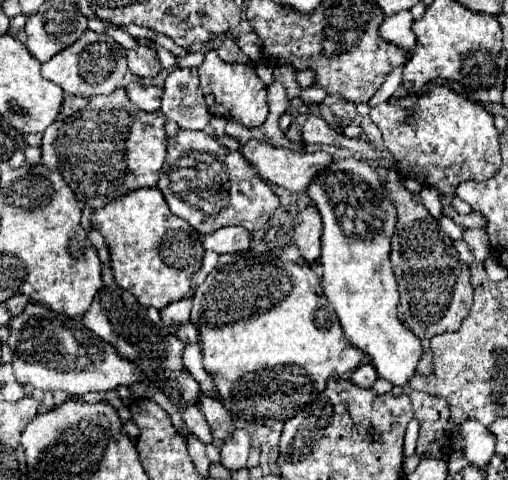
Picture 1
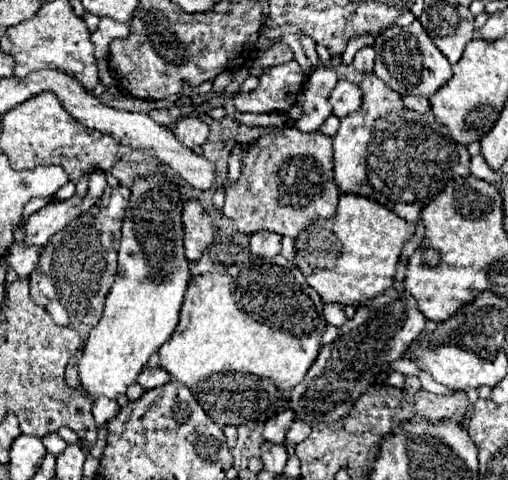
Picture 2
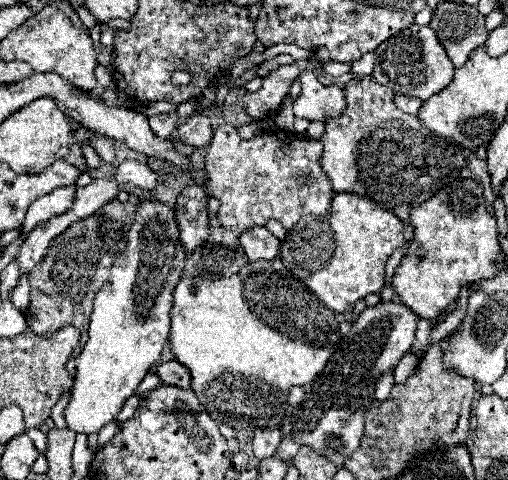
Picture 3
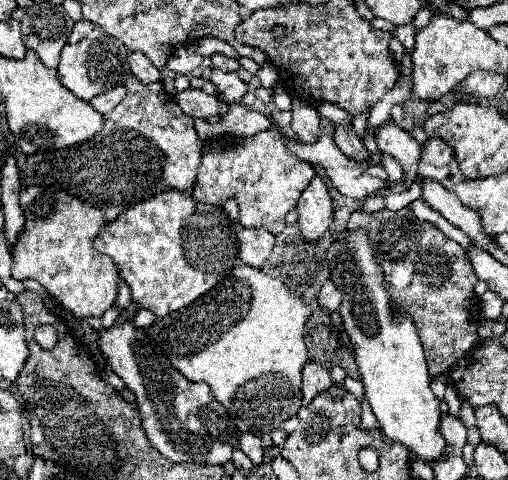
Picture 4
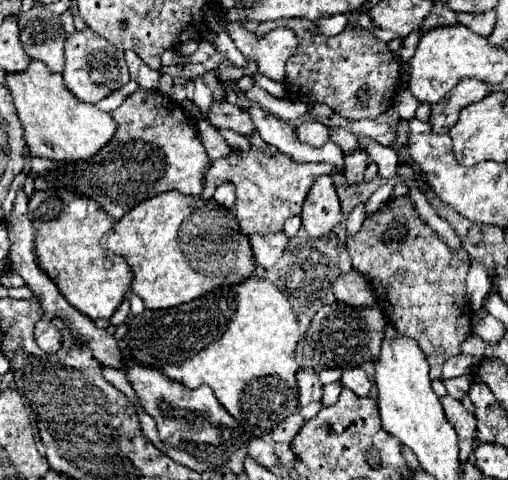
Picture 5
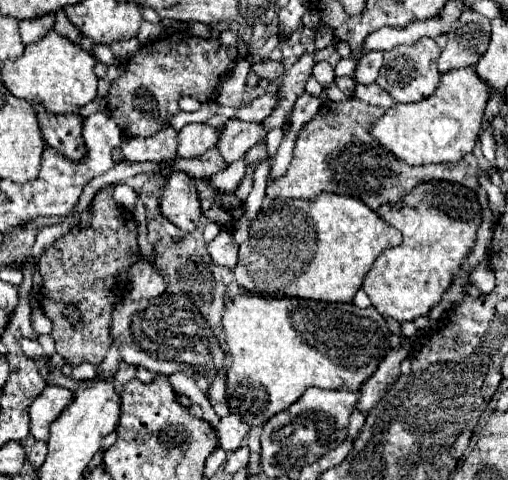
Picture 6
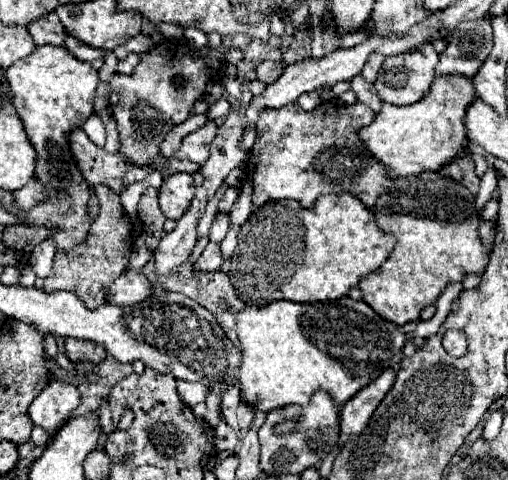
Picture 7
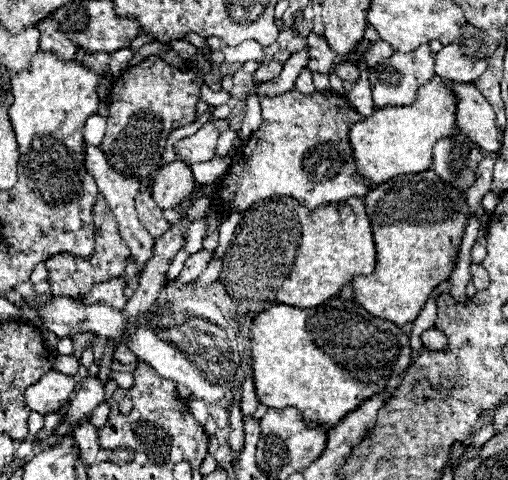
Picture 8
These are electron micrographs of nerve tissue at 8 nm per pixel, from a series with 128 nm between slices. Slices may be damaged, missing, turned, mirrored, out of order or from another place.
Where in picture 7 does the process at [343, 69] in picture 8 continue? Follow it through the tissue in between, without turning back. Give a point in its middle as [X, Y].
[365, 93]

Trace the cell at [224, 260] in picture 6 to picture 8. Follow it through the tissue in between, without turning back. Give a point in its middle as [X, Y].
[194, 267]

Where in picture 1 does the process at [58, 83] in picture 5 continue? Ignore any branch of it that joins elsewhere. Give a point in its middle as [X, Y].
[27, 103]

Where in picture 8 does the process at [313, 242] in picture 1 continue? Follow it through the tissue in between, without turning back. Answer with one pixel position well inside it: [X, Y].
[173, 182]

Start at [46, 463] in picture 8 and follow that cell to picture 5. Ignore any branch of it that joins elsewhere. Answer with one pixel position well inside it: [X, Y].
[407, 407]

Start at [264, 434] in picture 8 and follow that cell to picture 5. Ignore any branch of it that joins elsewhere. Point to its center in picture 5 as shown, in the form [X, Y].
[195, 431]

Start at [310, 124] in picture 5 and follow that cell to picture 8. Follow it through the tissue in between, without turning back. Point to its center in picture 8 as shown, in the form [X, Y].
[192, 150]

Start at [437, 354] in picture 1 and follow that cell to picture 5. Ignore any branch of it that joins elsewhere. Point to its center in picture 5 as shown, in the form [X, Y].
[505, 383]

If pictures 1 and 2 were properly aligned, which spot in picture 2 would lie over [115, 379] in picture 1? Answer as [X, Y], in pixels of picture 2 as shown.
[394, 378]

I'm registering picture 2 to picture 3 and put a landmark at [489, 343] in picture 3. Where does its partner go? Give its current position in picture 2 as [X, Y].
[495, 346]

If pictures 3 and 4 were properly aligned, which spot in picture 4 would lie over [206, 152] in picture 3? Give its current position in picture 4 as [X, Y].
[298, 150]

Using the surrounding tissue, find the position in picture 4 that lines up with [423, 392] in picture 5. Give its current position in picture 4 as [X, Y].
[420, 393]

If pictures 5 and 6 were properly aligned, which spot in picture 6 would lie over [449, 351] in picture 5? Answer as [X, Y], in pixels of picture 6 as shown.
[56, 347]

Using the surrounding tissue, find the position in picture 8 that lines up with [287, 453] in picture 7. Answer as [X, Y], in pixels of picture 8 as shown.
[283, 460]

